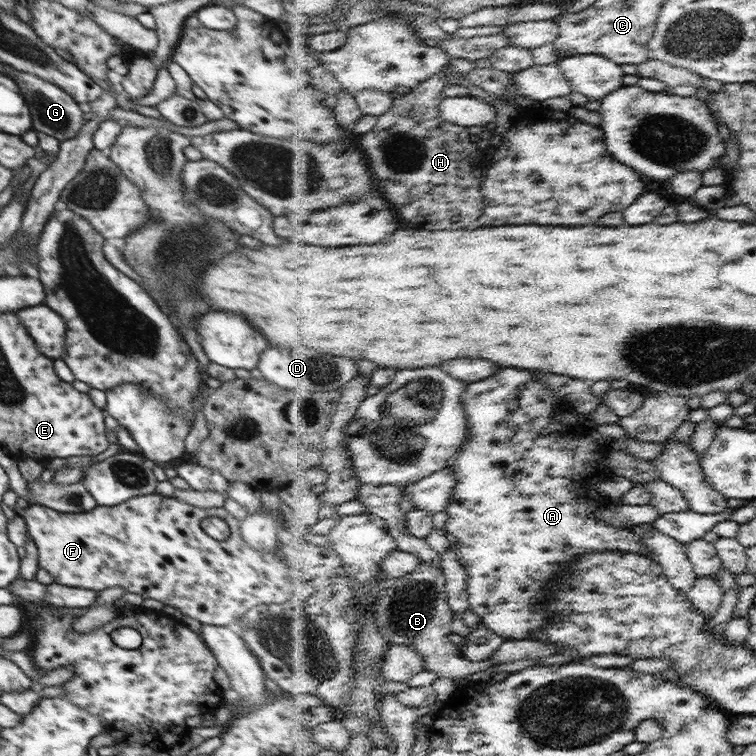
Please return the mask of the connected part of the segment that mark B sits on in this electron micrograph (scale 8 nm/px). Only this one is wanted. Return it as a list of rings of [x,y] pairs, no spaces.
[[[423,562],[416,571],[398,579],[392,575],[386,576],[375,610],[384,637],[391,644],[414,646],[426,658],[428,670],[436,672],[441,678],[457,682],[495,666],[492,660],[472,662],[466,659],[463,647],[450,640],[450,636],[454,634],[452,622],[455,612],[448,601],[447,574],[436,563]]]

